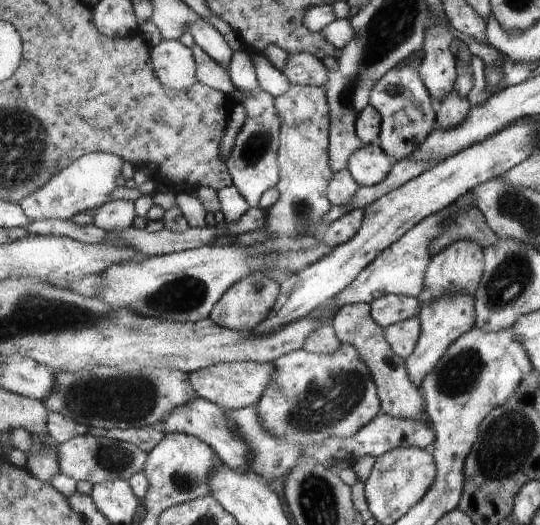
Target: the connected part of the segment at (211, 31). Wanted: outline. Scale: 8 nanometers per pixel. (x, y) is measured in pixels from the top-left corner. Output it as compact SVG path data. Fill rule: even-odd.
M200 19L188 25L187 31L194 35L196 44L200 45L214 61L220 63L230 73L230 63L234 59L234 51L226 38L208 20Z

